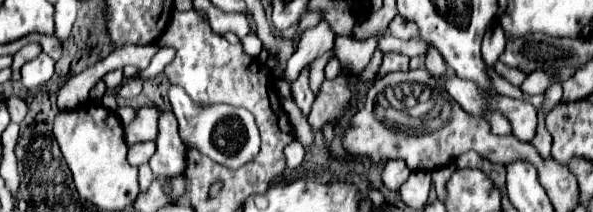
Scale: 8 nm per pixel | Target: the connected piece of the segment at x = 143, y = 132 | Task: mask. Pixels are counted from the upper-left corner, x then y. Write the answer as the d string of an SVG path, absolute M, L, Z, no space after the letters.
M142 107L142 111L138 111L138 119L134 119L136 123L134 125L130 123L130 131L126 131L128 147L138 143L138 141L156 139L156 135L158 135L158 115L160 115L158 107Z

